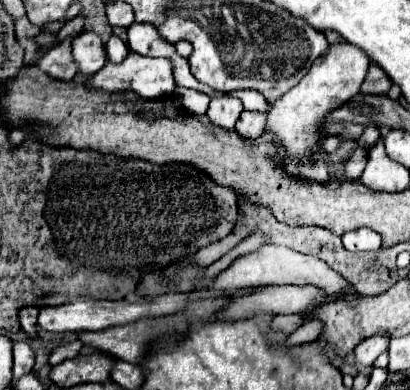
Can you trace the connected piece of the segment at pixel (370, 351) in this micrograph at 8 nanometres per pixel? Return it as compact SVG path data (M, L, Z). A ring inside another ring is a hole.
M376 334L376 336L370 336L366 340L362 340L356 348L354 348L354 354L356 354L356 362L360 362L362 366L366 368L372 368L374 360L388 350L388 336L384 334Z

